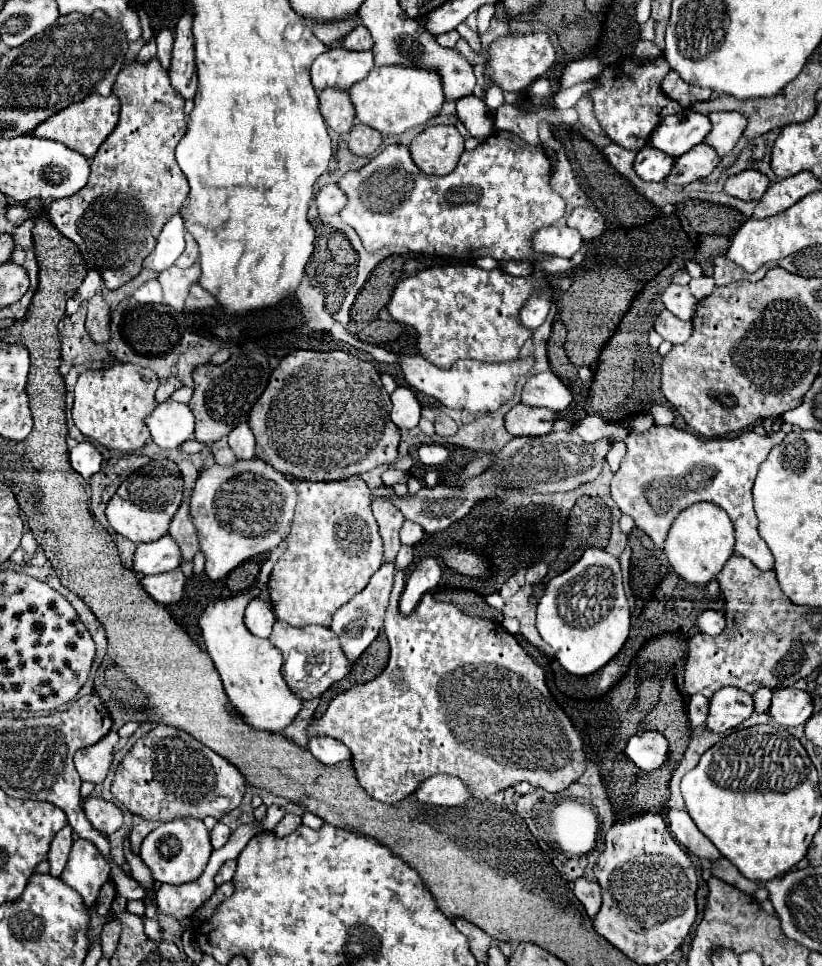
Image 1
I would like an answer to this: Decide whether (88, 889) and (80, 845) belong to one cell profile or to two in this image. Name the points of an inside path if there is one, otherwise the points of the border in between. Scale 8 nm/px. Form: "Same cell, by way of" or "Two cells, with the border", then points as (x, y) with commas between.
Same cell, by way of (83, 887)

